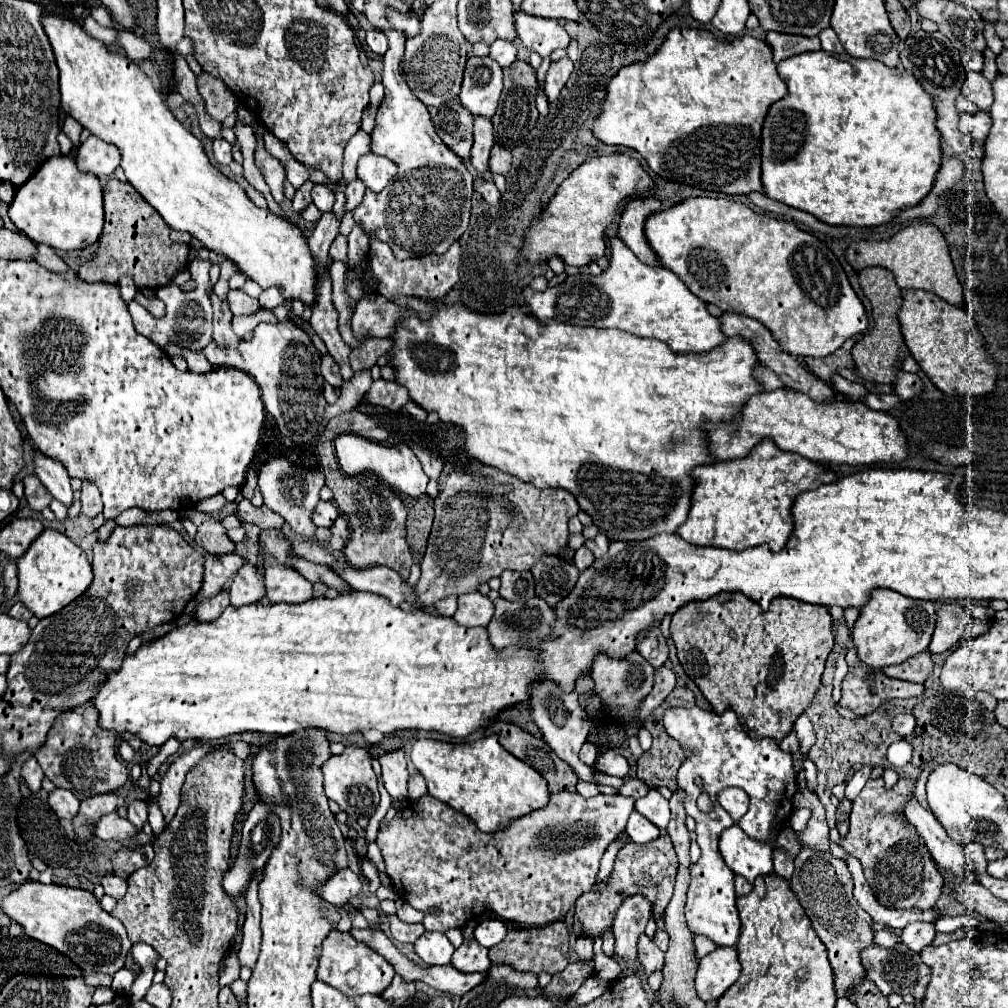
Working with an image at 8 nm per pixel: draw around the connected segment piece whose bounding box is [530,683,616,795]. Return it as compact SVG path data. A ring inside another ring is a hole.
M554 683L532 685L532 687L530 687L530 709L532 709L532 719L534 719L534 723L536 723L536 725L540 727L540 731L544 733L544 741L550 745L550 749L552 749L562 761L566 761L566 763L572 767L572 771L576 773L576 777L578 777L580 781L594 783L594 785L598 787L598 791L604 793L604 795L616 793L612 787L600 785L600 783L594 779L592 767L584 765L584 763L578 759L578 751L580 751L580 747L584 745L584 741L588 739L592 721L590 721L590 717L584 713L584 709L580 707L576 691L570 693L570 695L566 695L566 693L558 691L558 687L556 687Z

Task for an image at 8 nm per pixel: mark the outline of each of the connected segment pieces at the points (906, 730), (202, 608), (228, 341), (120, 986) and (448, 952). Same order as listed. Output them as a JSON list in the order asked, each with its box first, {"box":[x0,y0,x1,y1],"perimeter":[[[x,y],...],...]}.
[{"box":[892,715,916,737],"perimeter":[[[898,715],[892,721],[893,730],[902,737],[910,735],[916,727],[916,719],[912,715]]]},{"box":[196,589,230,621],"perimeter":[[[222,589],[222,593],[210,597],[210,599],[202,599],[196,611],[196,619],[198,621],[214,621],[218,615],[222,615],[222,611],[230,605],[230,595],[226,589]]]},{"box":[208,291,240,345],"perimeter":[[[214,291],[208,293],[212,307],[214,307],[214,341],[218,345],[238,345],[240,337],[232,331],[232,313],[228,309],[228,303],[214,295]]]},{"box":[112,967,136,995],"perimeter":[[[124,967],[124,969],[120,969],[120,971],[114,975],[114,979],[112,979],[112,991],[118,993],[118,995],[120,995],[120,993],[128,993],[134,981],[136,981],[136,973]]]},{"box":[414,931,454,965],"perimeter":[[[426,931],[416,943],[414,943],[414,951],[416,955],[428,965],[448,965],[450,957],[454,953],[452,943],[448,941],[448,937],[444,933],[436,933],[436,931]]]}]

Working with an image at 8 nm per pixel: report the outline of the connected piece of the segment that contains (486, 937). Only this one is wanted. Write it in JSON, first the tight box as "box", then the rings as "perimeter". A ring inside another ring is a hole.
{"box":[474,919,506,949],"perimeter":[[[488,919],[488,921],[482,921],[476,929],[474,929],[474,939],[490,949],[494,945],[498,945],[498,941],[502,941],[502,937],[506,935],[506,923],[500,921],[500,919]]]}

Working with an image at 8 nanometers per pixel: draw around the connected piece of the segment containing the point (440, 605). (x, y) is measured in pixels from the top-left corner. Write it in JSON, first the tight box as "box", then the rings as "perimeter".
{"box":[434,595,458,617],"perimeter":[[[450,595],[446,599],[440,599],[440,601],[434,603],[434,609],[438,611],[438,615],[444,615],[444,617],[452,617],[456,613],[456,607],[458,607],[458,603],[456,603],[454,595]]]}

